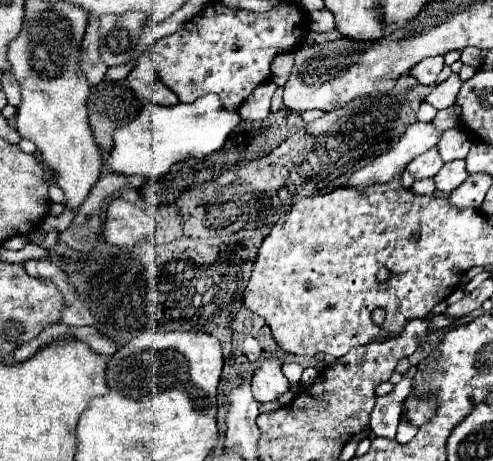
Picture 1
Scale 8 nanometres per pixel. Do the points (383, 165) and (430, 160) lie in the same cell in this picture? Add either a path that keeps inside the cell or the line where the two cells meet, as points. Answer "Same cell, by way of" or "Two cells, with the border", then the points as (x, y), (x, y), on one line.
Two cells, with the border (405, 171), (412, 158), (423, 154), (426, 150), (437, 147)

